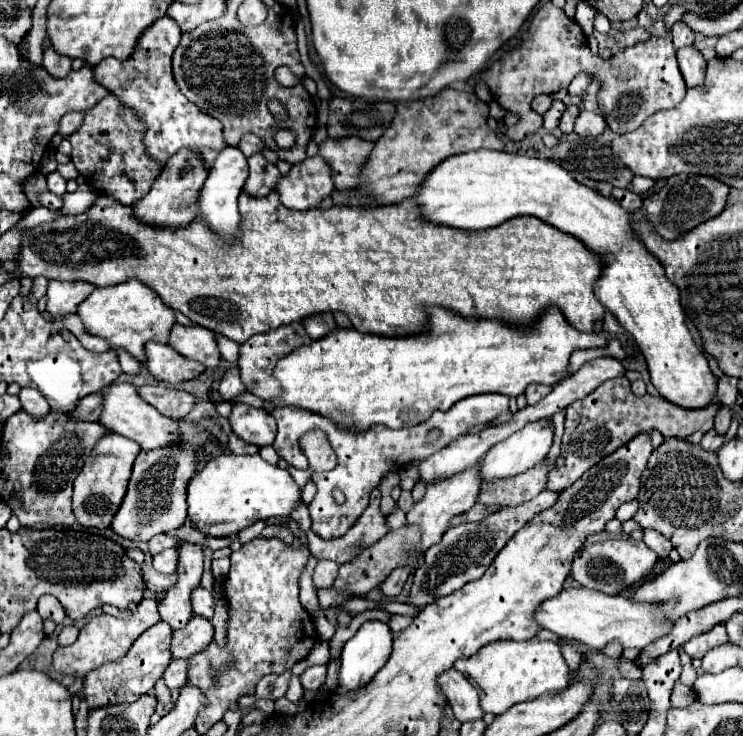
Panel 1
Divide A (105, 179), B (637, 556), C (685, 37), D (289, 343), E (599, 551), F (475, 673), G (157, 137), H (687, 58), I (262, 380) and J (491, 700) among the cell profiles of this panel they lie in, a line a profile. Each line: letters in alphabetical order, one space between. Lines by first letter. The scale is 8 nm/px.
A
B E
C
D I
F J
G
H

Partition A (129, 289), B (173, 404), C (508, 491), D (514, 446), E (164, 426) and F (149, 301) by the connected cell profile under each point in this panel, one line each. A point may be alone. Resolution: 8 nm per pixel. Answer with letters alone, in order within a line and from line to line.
A F
B
C
D
E

